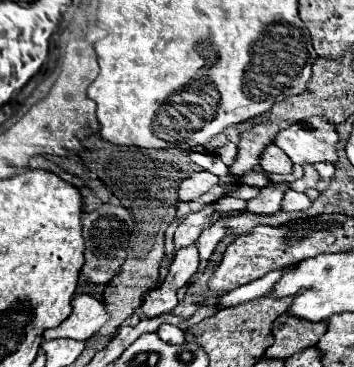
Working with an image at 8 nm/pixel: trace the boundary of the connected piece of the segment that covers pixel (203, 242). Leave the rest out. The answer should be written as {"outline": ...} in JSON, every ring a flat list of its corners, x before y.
{"outline":[[215,222,215,224,211,224,209,228,205,228,203,232,201,232,201,236,197,238,197,242,195,242,195,246,197,246,197,250,199,250,199,258,201,260,209,260,211,258,211,254,213,254,213,250,215,250,215,246,219,244,219,240,225,236,225,226,223,226,223,222]]}

